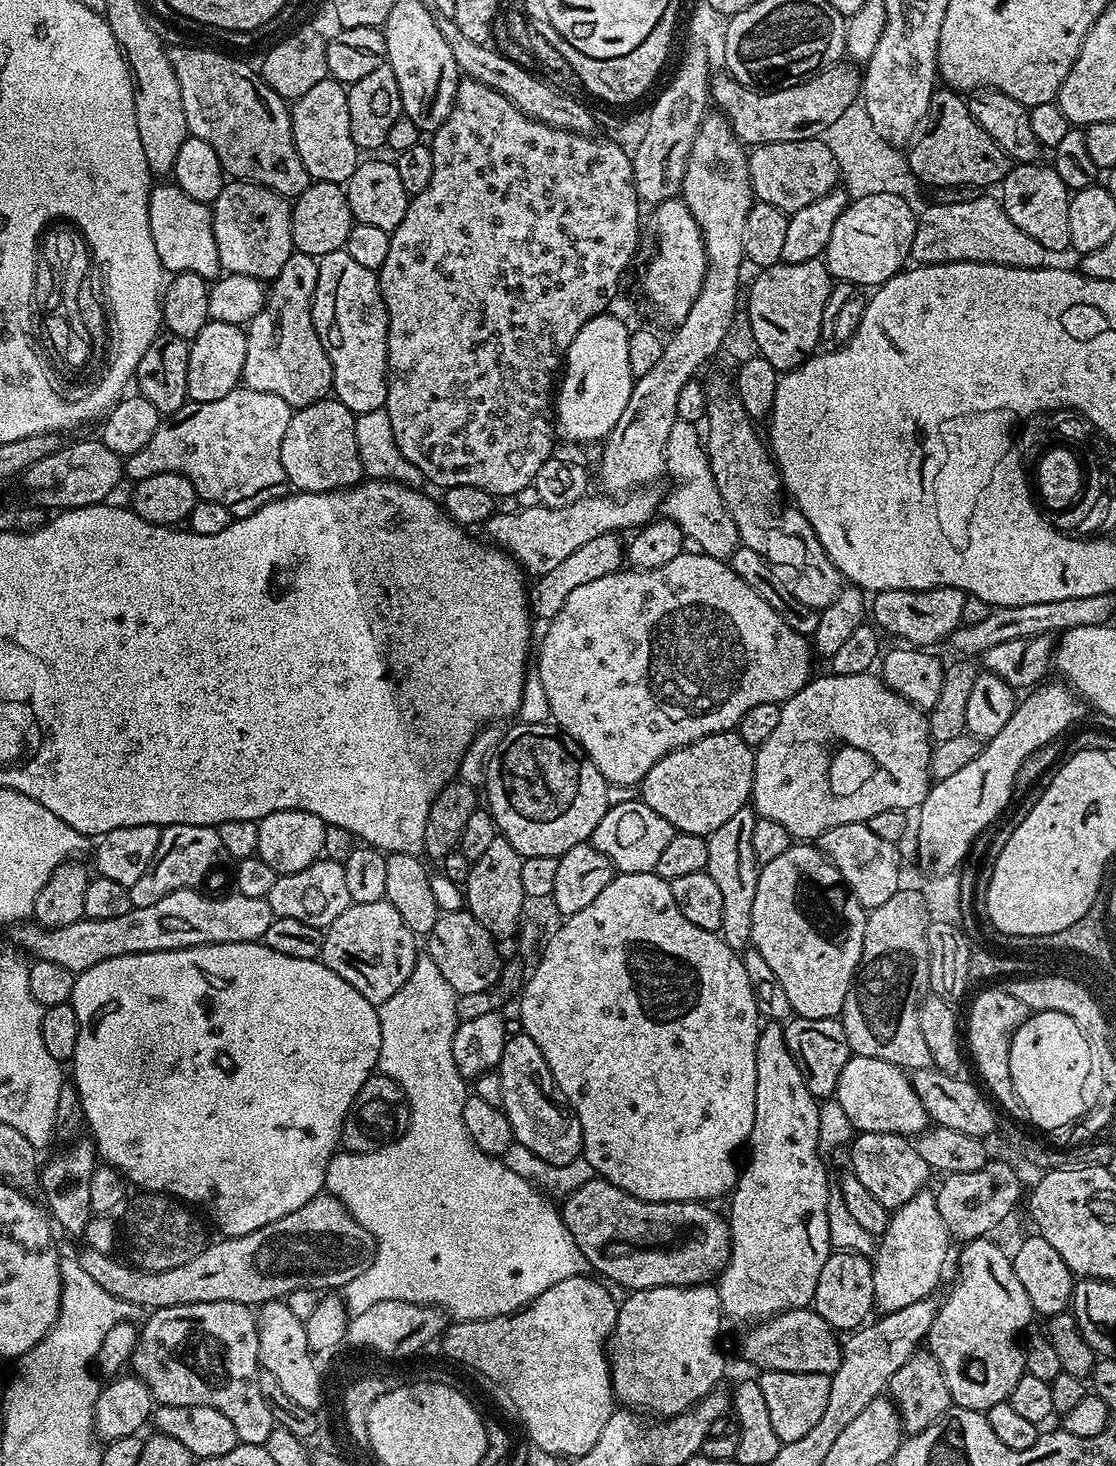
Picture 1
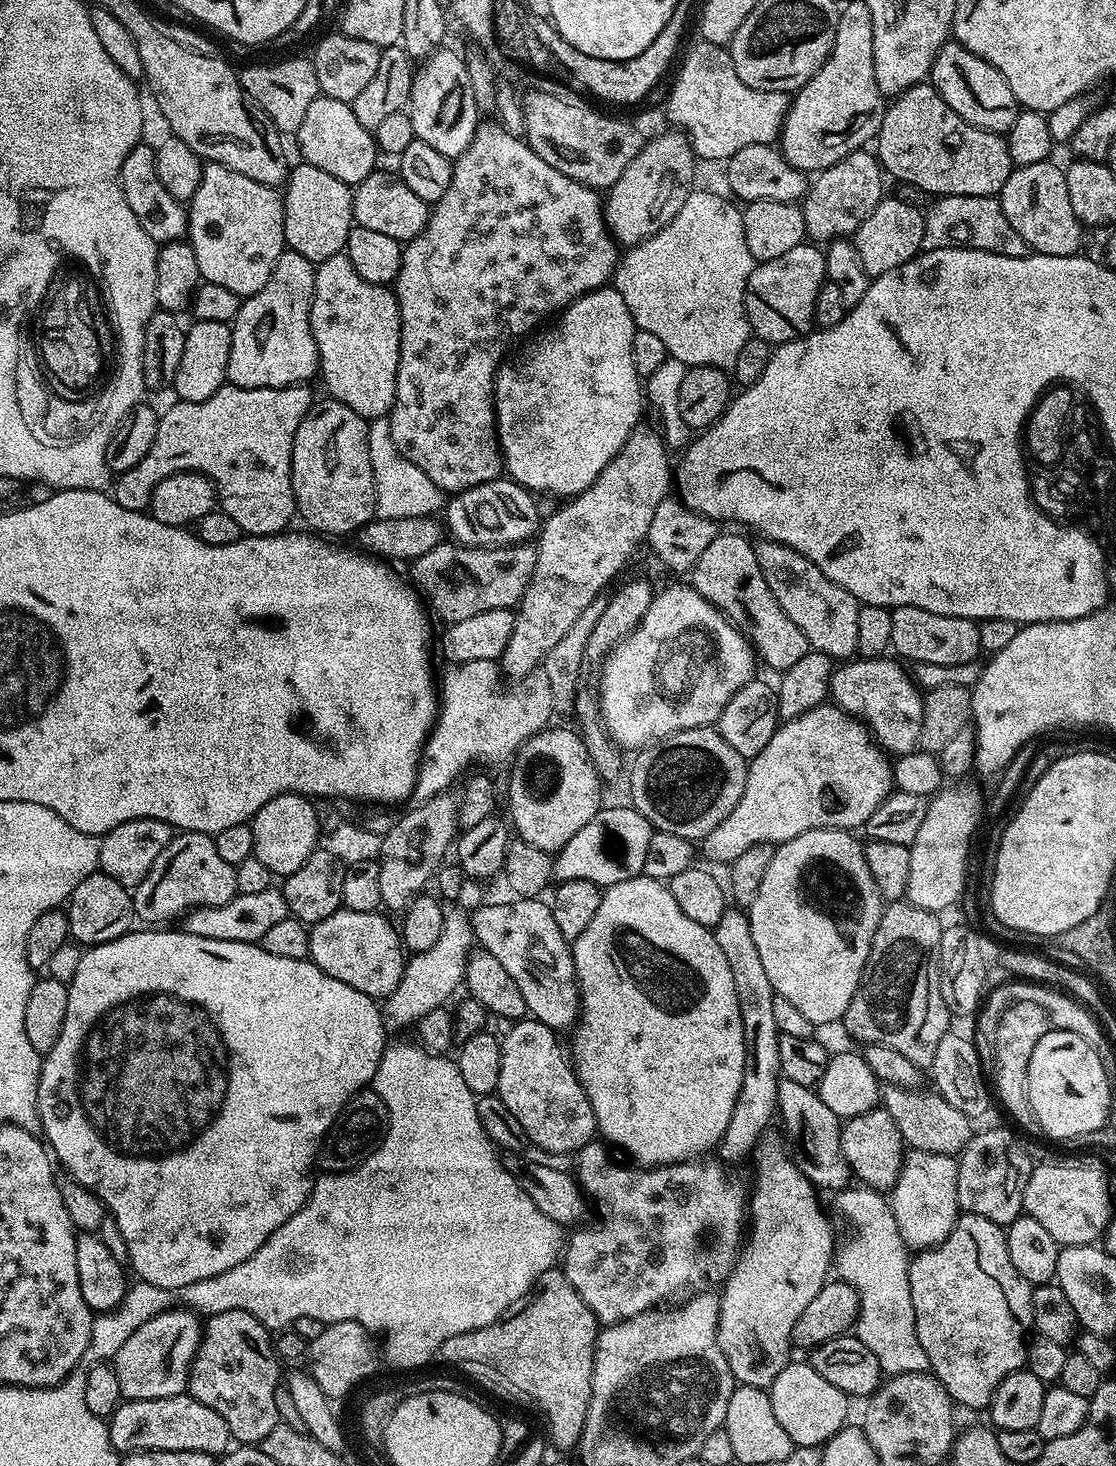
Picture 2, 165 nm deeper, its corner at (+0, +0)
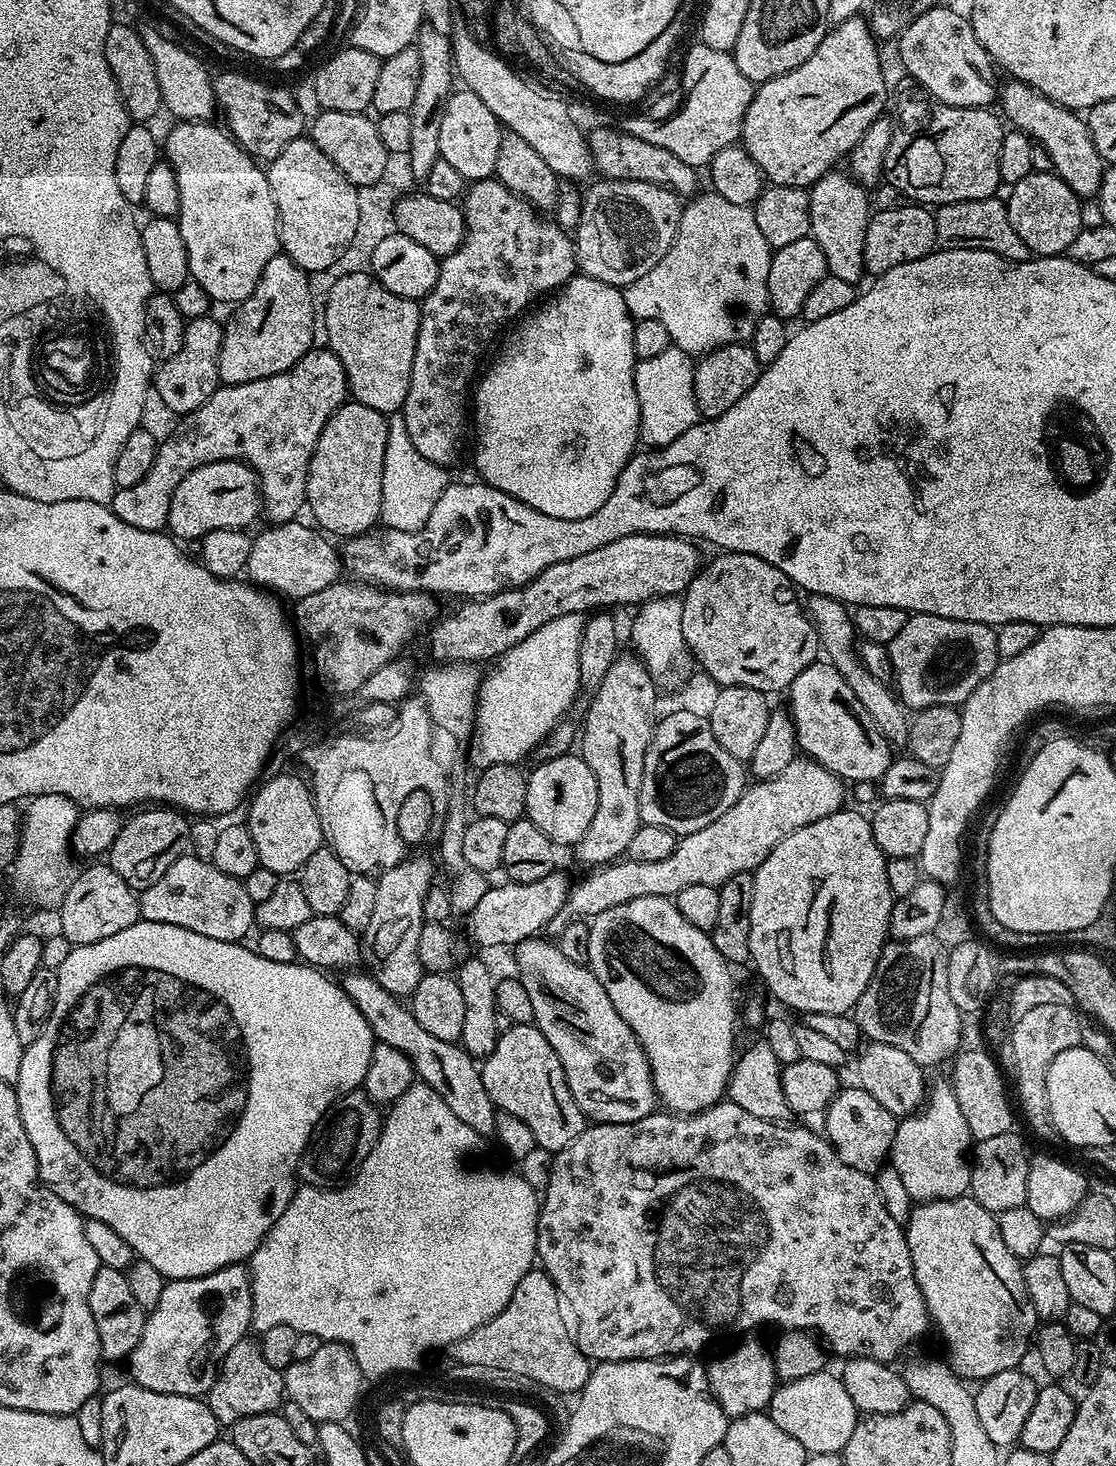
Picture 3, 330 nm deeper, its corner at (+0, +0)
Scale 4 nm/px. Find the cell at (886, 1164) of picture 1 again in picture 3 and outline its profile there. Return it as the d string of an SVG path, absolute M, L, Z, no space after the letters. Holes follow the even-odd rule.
M841 1087L828 1104L822 1119L823 1135L832 1145L836 1156L842 1158L842 1162L846 1162L846 1166L854 1166L854 1170L862 1170L869 1174L875 1174L885 1167L892 1151L898 1120L890 1114L890 1110L886 1110L886 1106L880 1105L872 1095L866 1094L864 1088Z

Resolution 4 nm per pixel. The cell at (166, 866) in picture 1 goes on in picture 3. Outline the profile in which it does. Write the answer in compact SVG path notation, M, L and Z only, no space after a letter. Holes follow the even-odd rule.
M185 854L172 863L166 874L154 882L154 886L139 893L140 914L150 922L162 922L170 926L182 926L194 930L194 934L206 934L206 938L218 938L235 944L243 941L248 931L253 931L256 913L250 894L246 894L243 880L222 874L211 859Z

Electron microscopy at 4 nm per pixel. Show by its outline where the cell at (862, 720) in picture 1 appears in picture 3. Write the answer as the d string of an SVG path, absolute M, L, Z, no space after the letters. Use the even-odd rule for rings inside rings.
M800 754L796 759L782 770L773 780L752 782L744 789L744 793L710 826L702 826L702 830L694 830L694 834L686 834L679 837L674 846L674 854L662 858L662 862L634 862L624 858L619 862L613 862L597 867L581 884L575 883L568 894L568 900L562 906L559 914L553 918L550 925L553 933L560 933L564 925L573 920L584 920L602 914L614 906L622 906L622 902L634 902L634 898L646 898L647 896L666 896L675 898L678 890L685 886L698 886L699 884L725 884L734 874L743 872L755 873L756 867L766 859L770 850L782 842L784 836L794 834L802 826L810 826L810 822L818 822L818 818L826 818L826 814L834 814L845 807L846 784L839 776L835 776L830 770L826 770L816 760L809 760L807 756Z

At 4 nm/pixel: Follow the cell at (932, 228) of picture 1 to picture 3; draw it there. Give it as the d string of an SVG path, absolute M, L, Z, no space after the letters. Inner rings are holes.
M991 196L970 202L942 204L935 209L936 242L944 248L973 248L990 250L1007 260L1026 260L1030 253L1026 242L1018 238L1014 226L1010 226L1010 214L1003 199Z

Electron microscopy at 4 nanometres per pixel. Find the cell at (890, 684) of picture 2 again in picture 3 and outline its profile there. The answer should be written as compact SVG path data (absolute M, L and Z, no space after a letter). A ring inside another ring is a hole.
M817 662L806 666L786 689L787 696L796 731L796 747L803 755L816 760L845 782L882 779L894 759L893 745L888 743L882 730L878 730L874 718L866 714L862 702L854 698L854 690L846 686L846 678L838 674L833 664Z

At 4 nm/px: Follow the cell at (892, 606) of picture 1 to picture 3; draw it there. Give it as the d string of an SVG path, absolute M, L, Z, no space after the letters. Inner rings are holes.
M921 612L909 615L898 638L888 644L888 653L895 695L908 710L963 705L1001 661L993 625Z

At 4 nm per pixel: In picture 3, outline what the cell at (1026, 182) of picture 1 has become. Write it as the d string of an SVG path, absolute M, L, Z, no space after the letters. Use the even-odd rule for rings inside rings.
M1055 171L1026 174L1022 182L1007 189L1006 203L1010 214L1010 226L1018 233L1018 238L1026 242L1029 253L1036 256L1059 256L1067 253L1070 242L1078 238L1086 220L1080 213L1081 197L1066 186L1066 182Z

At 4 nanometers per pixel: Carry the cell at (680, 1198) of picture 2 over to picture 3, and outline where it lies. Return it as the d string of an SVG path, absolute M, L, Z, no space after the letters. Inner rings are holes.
M725 1098L718 1104L711 1104L710 1107L702 1109L701 1112L691 1114L673 1114L667 1110L657 1110L652 1115L629 1124L593 1123L591 1126L585 1127L584 1132L578 1134L578 1138L574 1138L574 1142L570 1142L570 1146L566 1146L561 1152L555 1153L552 1157L550 1182L542 1189L542 1203L538 1214L538 1226L536 1227L536 1255L539 1267L543 1268L544 1273L554 1282L557 1292L560 1293L561 1301L566 1305L567 1311L574 1321L574 1339L582 1350L582 1354L592 1362L606 1360L610 1362L618 1362L619 1360L659 1360L685 1354L700 1354L696 1352L702 1351L711 1340L716 1340L719 1336L726 1335L727 1332L744 1332L740 1334L748 1334L751 1333L748 1332L751 1328L760 1328L763 1324L777 1324L777 1329L780 1330L798 1328L815 1334L829 1349L832 1347L840 1355L840 1358L861 1356L862 1358L877 1360L883 1364L892 1364L924 1331L929 1331L930 1321L926 1310L926 1302L922 1298L922 1290L918 1290L918 1282L914 1278L910 1246L904 1237L904 1228L901 1221L890 1218L890 1210L886 1210L886 1206L882 1202L882 1196L875 1179L869 1173L854 1170L854 1166L846 1166L846 1162L842 1162L842 1158L836 1156L835 1150L832 1149L832 1145L828 1143L827 1139L819 1131L816 1132L811 1132L808 1128L795 1128L792 1122L754 1118L754 1114L742 1110L742 1106L738 1106L734 1101Z

